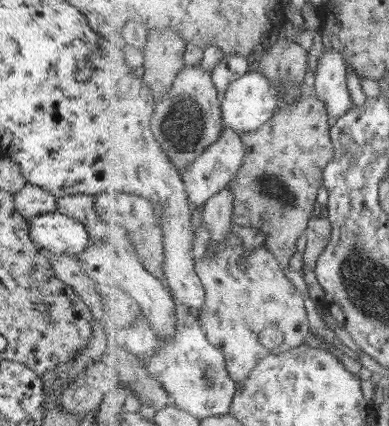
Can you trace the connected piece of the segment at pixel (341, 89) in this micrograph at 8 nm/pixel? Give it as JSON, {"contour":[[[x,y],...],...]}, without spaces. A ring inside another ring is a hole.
{"contour":[[[323,48],[315,76],[316,95],[326,104],[330,117],[343,117],[355,106],[347,89],[347,61],[340,51]]]}

